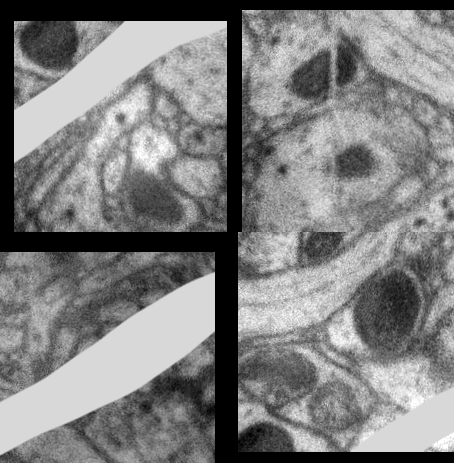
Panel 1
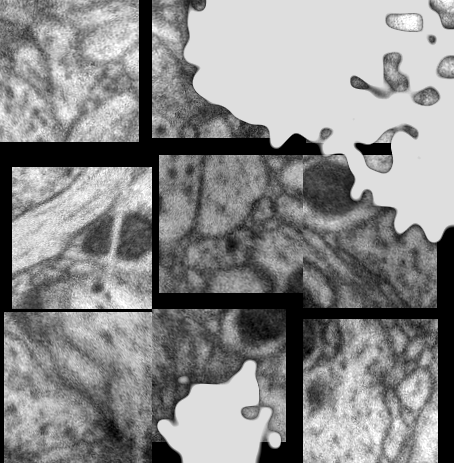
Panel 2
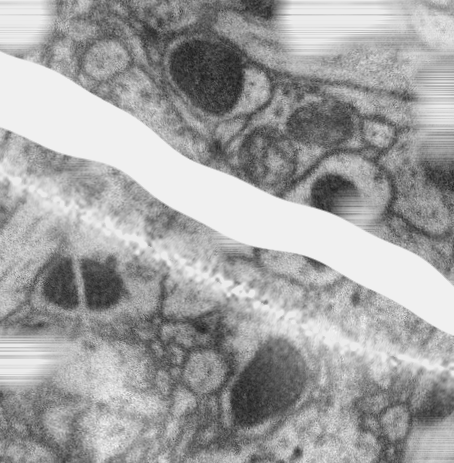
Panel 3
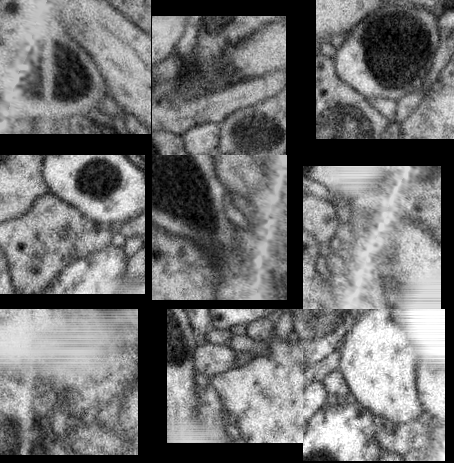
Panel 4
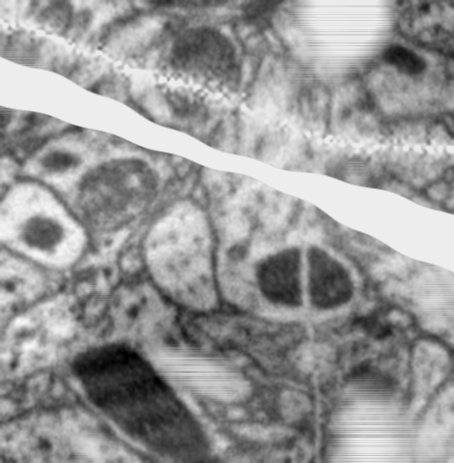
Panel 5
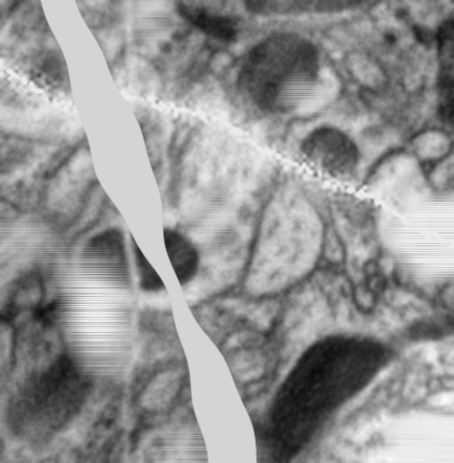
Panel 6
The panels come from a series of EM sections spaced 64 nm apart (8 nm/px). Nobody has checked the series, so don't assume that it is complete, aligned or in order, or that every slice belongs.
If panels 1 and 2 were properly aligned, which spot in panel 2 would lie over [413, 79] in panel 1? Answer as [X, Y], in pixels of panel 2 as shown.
[22, 260]

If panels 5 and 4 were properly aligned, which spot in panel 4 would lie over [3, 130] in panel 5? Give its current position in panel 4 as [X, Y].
[205, 95]

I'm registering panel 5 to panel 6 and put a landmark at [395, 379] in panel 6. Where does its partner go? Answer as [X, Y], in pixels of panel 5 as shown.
[60, 388]

